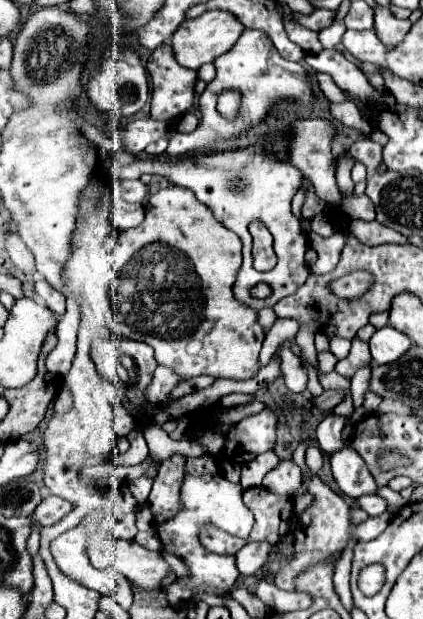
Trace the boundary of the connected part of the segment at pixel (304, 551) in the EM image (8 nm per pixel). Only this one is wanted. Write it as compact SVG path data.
M310 479L308 481L308 493L314 497L312 505L306 509L304 513L304 529L298 531L296 535L296 543L294 543L294 559L288 559L280 565L280 571L276 573L274 577L274 583L280 587L280 589L286 589L286 591L292 591L294 589L294 579L298 577L300 571L304 571L308 565L314 565L326 557L332 557L336 553L342 553L342 549L346 547L350 535L356 535L358 541L370 541L374 537L378 537L386 527L388 527L388 521L392 521L392 515L390 513L382 513L380 517L376 519L368 519L364 521L360 527L352 527L350 525L350 517L348 517L348 503L338 495L334 493L322 479Z

